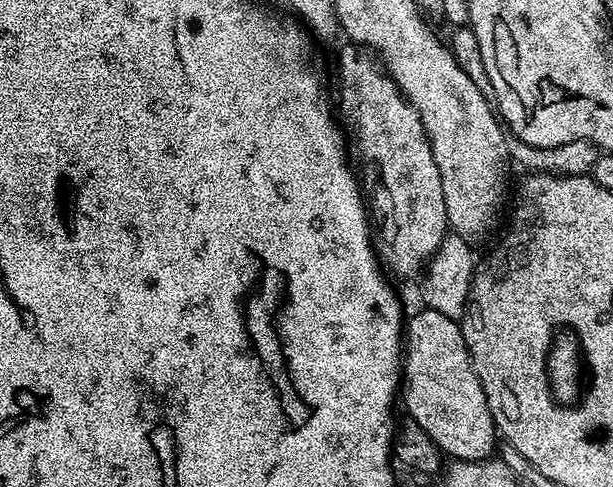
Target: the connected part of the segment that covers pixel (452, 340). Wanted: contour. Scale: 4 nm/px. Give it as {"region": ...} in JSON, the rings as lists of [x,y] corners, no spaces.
{"region":[[[422,307],[419,310],[404,325],[401,404],[402,401],[406,404],[409,420],[420,423],[447,458],[484,461],[496,449],[494,416],[474,370],[461,324],[435,309]]]}

